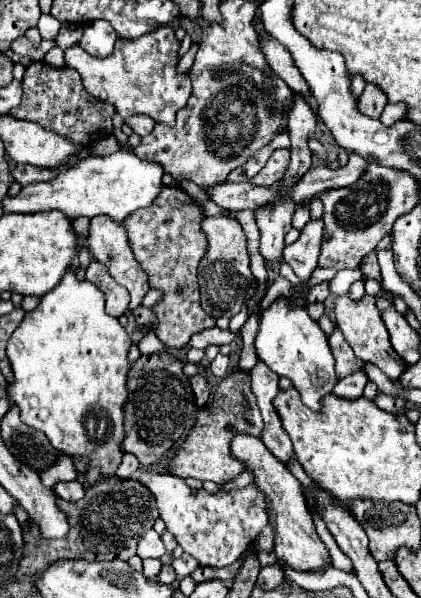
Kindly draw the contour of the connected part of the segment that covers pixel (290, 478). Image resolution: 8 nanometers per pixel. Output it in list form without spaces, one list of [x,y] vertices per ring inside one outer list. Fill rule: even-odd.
[[[238,433],[232,439],[230,455],[246,465],[248,471],[254,475],[254,485],[262,491],[266,491],[268,501],[268,523],[274,527],[274,551],[278,557],[284,557],[290,567],[310,571],[310,569],[326,569],[330,567],[330,553],[326,545],[320,541],[312,515],[308,511],[308,503],[304,497],[304,489],[300,487],[298,479],[288,471],[284,463],[274,459],[274,455],[266,449],[266,445],[252,435]]]

